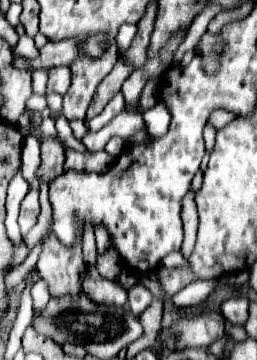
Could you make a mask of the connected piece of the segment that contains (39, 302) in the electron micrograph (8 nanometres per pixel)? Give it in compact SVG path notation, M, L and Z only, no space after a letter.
M43 280L35 282L35 286L31 288L31 296L33 296L33 312L41 312L45 310L47 302L49 302L49 292Z

